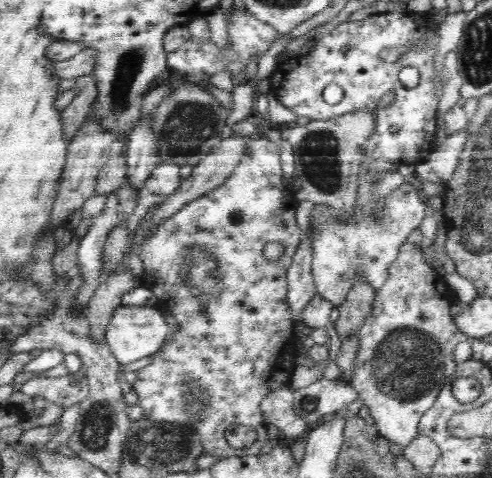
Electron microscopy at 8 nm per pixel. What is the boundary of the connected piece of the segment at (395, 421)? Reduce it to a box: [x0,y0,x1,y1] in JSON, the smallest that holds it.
[352,242,469,450]

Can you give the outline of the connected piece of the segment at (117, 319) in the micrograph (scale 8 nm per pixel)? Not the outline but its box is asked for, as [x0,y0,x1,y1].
[105,305,172,365]

